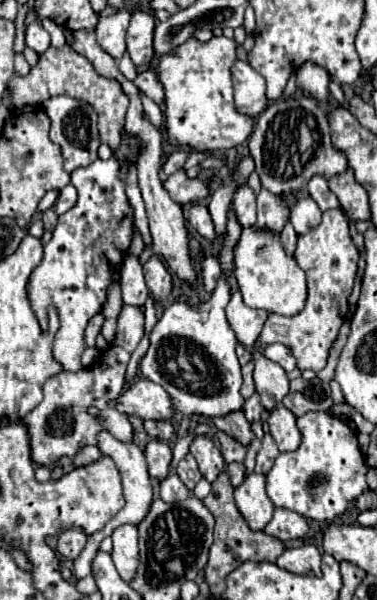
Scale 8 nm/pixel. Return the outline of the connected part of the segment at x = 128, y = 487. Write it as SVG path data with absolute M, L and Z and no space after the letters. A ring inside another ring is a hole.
M101 429L101 431L97 433L97 447L101 449L101 453L109 455L109 457L115 461L115 465L117 465L117 469L119 469L119 473L121 473L121 477L123 477L123 495L125 495L127 505L117 513L115 519L111 519L111 521L105 525L105 529L101 529L99 533L87 537L87 545L83 547L83 551L79 553L79 557L75 559L75 577L77 577L77 579L81 579L81 577L85 577L85 575L91 573L91 559L93 559L93 555L97 553L99 543L103 541L103 537L111 535L113 529L119 527L119 525L123 525L123 523L137 525L137 523L147 515L147 509L149 509L151 497L153 497L151 479L149 479L149 473L147 473L147 465L145 465L145 461L143 461L143 451L141 451L133 441L127 441L127 443L125 443L125 441L119 441L119 439L115 439L109 431ZM87 553L89 553L91 559L87 559Z

